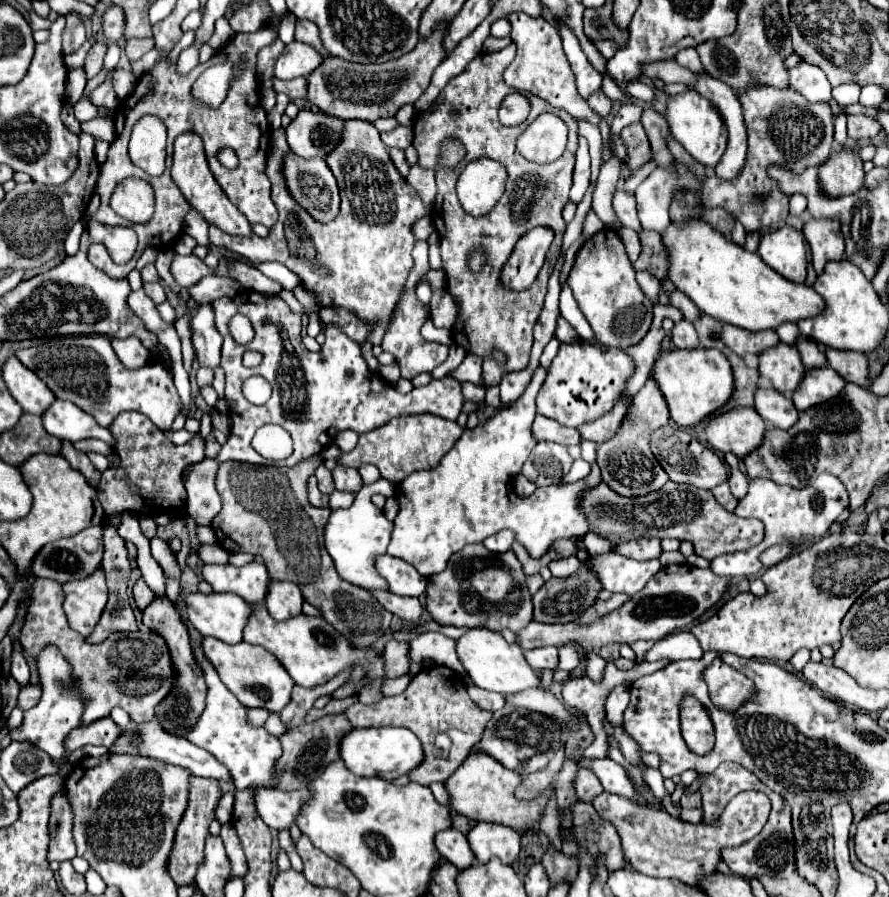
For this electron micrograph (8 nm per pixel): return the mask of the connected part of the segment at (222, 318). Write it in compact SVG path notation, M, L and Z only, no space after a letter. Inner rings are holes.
M242 291L234 299L222 297L214 301L214 313L216 313L216 329L224 337L222 345L222 361L220 365L226 371L226 401L228 401L228 413L232 419L232 431L228 437L228 443L222 447L218 457L204 459L200 463L188 465L182 471L182 481L188 493L186 501L186 513L196 521L196 525L210 525L212 519L222 509L222 499L216 491L216 473L218 467L226 461L242 461L252 465L286 465L294 467L300 461L310 459L312 455L318 455L330 441L320 441L320 435L330 433L336 435L344 429L352 429L356 433L368 433L382 425L386 425L392 417L406 417L406 415L438 415L444 419L454 421L462 411L462 391L460 383L452 377L434 379L426 387L414 387L410 393L402 395L390 385L386 379L376 375L366 359L362 357L360 345L352 341L348 335L340 331L340 327L332 329L332 349L322 349L318 353L310 353L300 337L300 323L302 313L292 313L290 307L280 299L266 299L264 295L256 291ZM236 315L248 315L252 327L254 327L254 339L248 345L238 345L230 331L228 321ZM264 317L270 317L270 325L264 325ZM246 349L262 353L262 363L258 367L244 367L242 365L242 353ZM252 375L262 375L272 385L272 397L256 407L242 395L242 383L244 379ZM266 423L278 423L282 425L294 439L294 453L288 459L282 461L270 461L258 455L250 441L258 427ZM198 471L204 471L200 477Z

